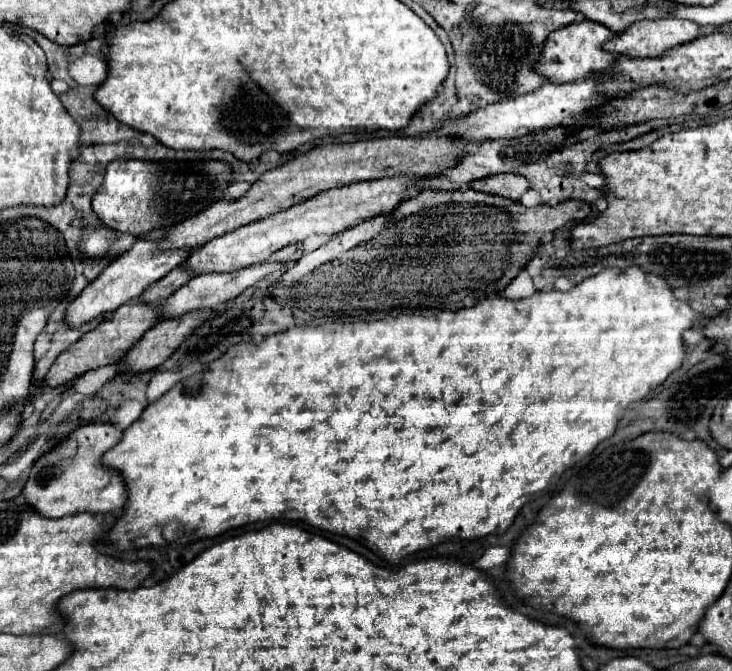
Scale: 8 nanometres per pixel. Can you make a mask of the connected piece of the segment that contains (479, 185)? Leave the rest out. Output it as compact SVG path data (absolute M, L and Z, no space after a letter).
M499 173L499 175L485 177L485 179L477 179L475 183L471 183L471 189L483 191L483 193L491 193L491 195L509 197L509 199L517 201L529 189L529 183L527 183L527 179L523 175Z

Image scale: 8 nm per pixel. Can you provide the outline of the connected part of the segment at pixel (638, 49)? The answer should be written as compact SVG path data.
M653 19L633 23L619 37L605 43L605 51L613 51L627 57L661 57L667 49L693 41L701 35L701 27L683 19Z

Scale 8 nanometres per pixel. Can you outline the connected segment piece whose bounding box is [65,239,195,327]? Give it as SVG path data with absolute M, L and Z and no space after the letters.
M139 239L127 253L119 255L93 283L89 283L89 287L85 287L85 291L75 297L69 307L67 307L67 323L73 327L79 327L95 317L99 317L99 313L107 313L107 311L115 311L117 307L121 307L123 303L129 303L133 299L137 299L149 285L153 285L155 281L163 279L169 271L173 271L175 267L183 265L187 261L187 257L195 251L195 247L181 247L181 249L163 249L159 247L159 241L151 241L151 239Z

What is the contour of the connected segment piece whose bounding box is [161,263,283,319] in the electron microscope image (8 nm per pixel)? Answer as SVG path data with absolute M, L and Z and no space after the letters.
M257 263L257 265L235 269L235 271L229 271L229 273L197 275L187 285L183 285L179 291L175 291L169 299L165 299L165 303L161 303L161 309L163 309L161 319L179 317L179 315L183 315L187 311L193 311L193 309L215 309L215 307L227 303L229 299L235 299L239 293L243 293L247 287L255 285L257 281L265 279L267 275L275 273L279 267L283 267L283 263Z

